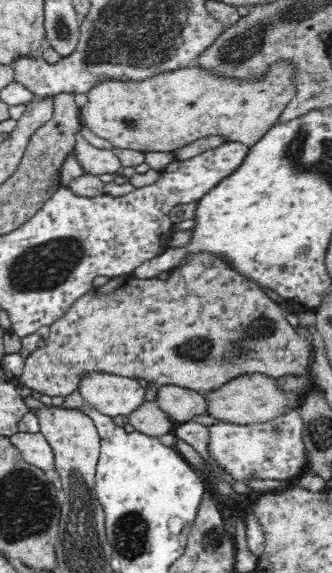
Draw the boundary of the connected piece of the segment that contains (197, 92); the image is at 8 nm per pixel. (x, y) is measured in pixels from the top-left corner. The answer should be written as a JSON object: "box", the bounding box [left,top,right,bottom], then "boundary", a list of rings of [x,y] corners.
{"box":[80,62,295,152],"boundary":[[[282,62],[272,68],[272,73],[263,80],[229,80],[211,76],[203,68],[191,65],[176,71],[158,74],[156,77],[131,82],[103,81],[93,86],[88,92],[89,102],[80,107],[80,118],[84,126],[110,141],[114,147],[133,149],[142,152],[175,151],[188,143],[207,137],[207,135],[221,134],[231,142],[252,146],[266,134],[266,131],[277,121],[279,114],[287,107],[287,103],[295,97],[295,86],[292,77],[295,76],[293,64]]]}

